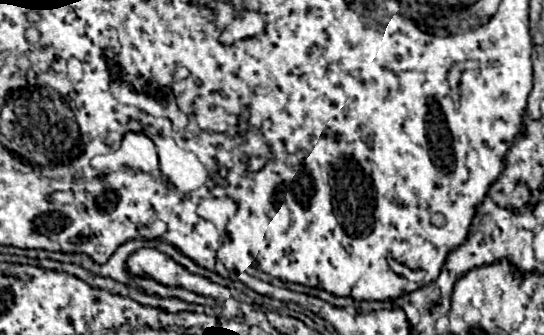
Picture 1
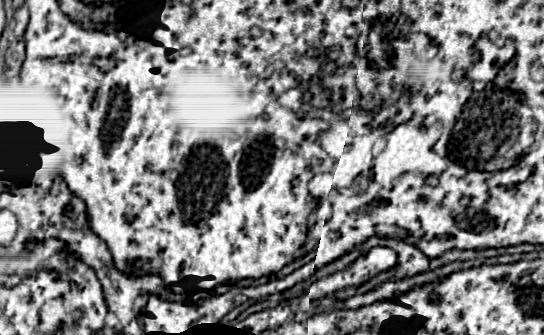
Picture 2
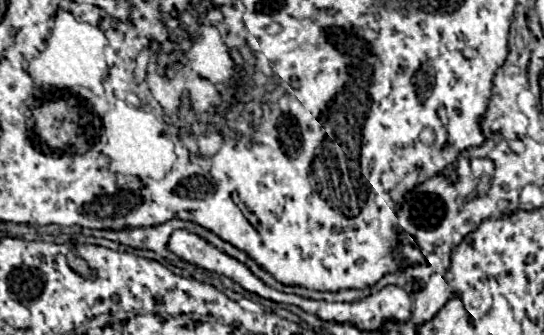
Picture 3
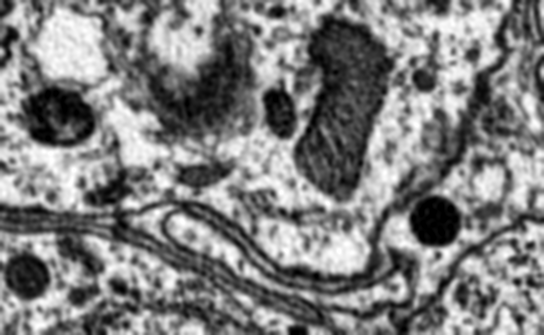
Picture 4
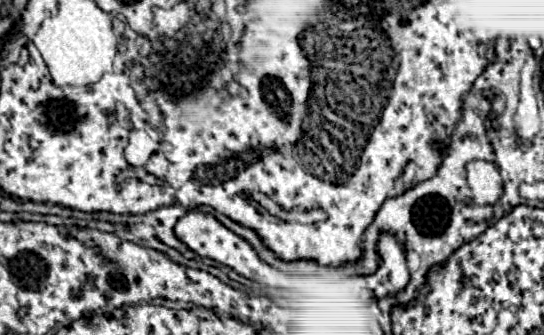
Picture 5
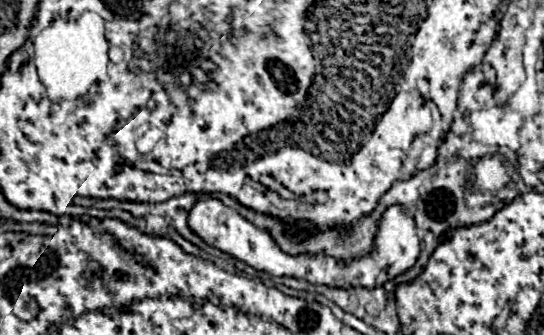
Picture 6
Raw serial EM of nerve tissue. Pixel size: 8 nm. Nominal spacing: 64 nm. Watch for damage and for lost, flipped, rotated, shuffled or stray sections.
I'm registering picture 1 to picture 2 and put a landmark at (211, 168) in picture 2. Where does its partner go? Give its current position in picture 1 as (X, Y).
(340, 170)

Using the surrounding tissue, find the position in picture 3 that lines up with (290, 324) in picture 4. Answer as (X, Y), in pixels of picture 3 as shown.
(292, 328)

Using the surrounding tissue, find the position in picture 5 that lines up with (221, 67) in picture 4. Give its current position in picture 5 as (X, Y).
(217, 66)

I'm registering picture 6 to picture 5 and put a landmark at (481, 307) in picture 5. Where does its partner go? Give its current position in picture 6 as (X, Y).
(490, 291)

